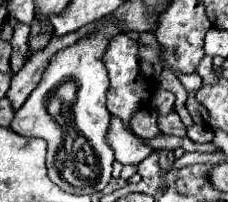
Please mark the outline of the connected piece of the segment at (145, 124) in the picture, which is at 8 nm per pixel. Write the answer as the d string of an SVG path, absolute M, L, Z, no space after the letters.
M143 108L143 112L135 112L135 116L131 116L129 124L135 134L139 134L141 138L147 138L147 140L161 134L161 130L157 126L157 112L149 112L147 108Z

